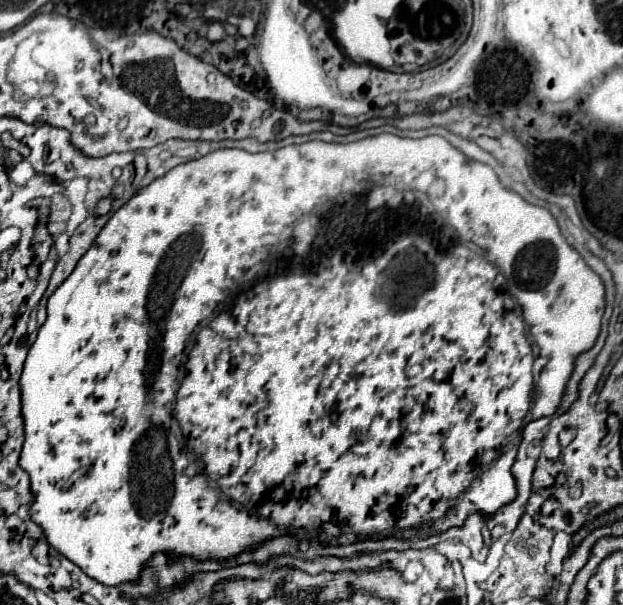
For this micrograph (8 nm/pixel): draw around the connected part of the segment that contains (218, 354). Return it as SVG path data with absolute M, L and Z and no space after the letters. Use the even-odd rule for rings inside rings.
M383 132L383 134L377 134L377 136L367 136L367 138L361 138L361 140L355 140L355 142L349 142L349 144L337 144L337 142L321 142L321 140L311 140L311 142L303 142L303 144L291 144L291 146L285 146L285 148L279 148L279 150L275 150L275 152L259 152L259 154L249 154L249 152L245 152L245 150L235 150L235 148L221 148L221 150L215 150L215 152L211 152L211 154L207 154L207 156L201 156L201 158L197 158L197 160L189 160L189 162L185 162L185 164L183 164L183 166L177 166L177 168L173 168L173 170L171 170L171 172L167 172L167 174L165 174L165 176L161 176L161 178L157 178L157 180L155 180L155 182L151 182L151 184L149 184L149 186L145 186L145 188L139 188L139 190L137 190L137 194L135 194L135 196L133 196L133 198L131 198L131 200L129 200L129 202L127 202L127 204L123 204L123 206L121 206L121 208L119 208L119 210L117 210L117 212L115 212L115 214L113 214L113 216L111 216L111 218L109 218L109 222L107 222L107 224L105 224L105 228L103 228L103 230L101 230L101 234L99 234L99 236L97 236L97 238L95 238L95 242L93 242L93 246L91 246L91 248L89 248L89 250L87 250L87 254L85 254L85 256L83 256L83 258L81 258L81 260L79 260L79 262L77 262L77 266L75 266L75 270L73 270L73 272L71 272L71 274L69 274L69 278L67 278L67 280L65 280L65 282L63 282L63 284L61 284L61 286L59 286L59 288L57 288L57 290L55 290L55 292L53 292L53 294L51 294L51 298L49 298L49 304L47 304L47 320L45 320L45 324L43 324L43 326L41 326L41 328L39 328L39 334L37 334L37 340L35 340L35 344L33 344L33 346L31 346L31 348L29 348L29 354L27 354L27 360L25 360L25 368L23 368L23 374L21 374L21 382L19 382L19 384L21 384L21 406L23 406L23 408L21 408L21 414L23 414L23 422L25 422L25 442L23 442L23 450L21 450L21 458L19 458L19 466L21 466L21 468L23 468L23 470L25 470L25 472L27 472L27 474L29 474L29 476L31 476L31 494L33 494L33 498L35 498L35 500L33 500L33 504L31 504L31 508L29 508L29 514L31 514L31 520L33 520L33 522L35 522L35 524L39 524L39 526L41 526L41 528L43 528L43 532L45 532L45 538L47 538L47 542L49 542L49 546L53 546L53 548L55 548L55 550L57 550L57 552L59 552L59 554L63 554L63 556L65 556L65 558L69 558L69 560L71 560L71 562L73 562L73 564L77 564L77 566L79 566L79 568L81 568L81 570L83 570L83 572L87 572L87 576L91 576L91 578L93 578L93 580L99 580L99 582L101 582L101 584L107 584L107 586L115 586L115 584L125 584L125 582L133 582L133 584L137 584L137 582L139 582L139 580L141 580L141 572L143 572L143 570L145 570L145 568L147 568L147 564L149 564L149 558L151 558L151 556L153 556L153 554L157 554L157 552L163 552L163 554L165 554L165 556L167 556L167 562L169 562L169 564L173 564L173 562L175 562L175 560L179 560L179 556L193 556L193 558L197 558L197 560L217 560L217 562L223 562L223 560L229 560L229 558L235 558L235 556L239 556L239 552L245 552L245 550L247 550L247 548L255 548L255 544L263 544L263 540L271 540L271 538L273 538L273 537L279 537L279 536L283 536L283 535L285 535L285 534L287 534L287 532L311 532L311 536L319 536L319 544L323 544L323 546L327 546L327 544L331 544L331 546L343 546L343 544L351 544L351 542L349 542L349 532L353 532L353 534L359 534L359 536L373 536L373 538L387 538L387 536L391 536L391 534L393 534L393 532L399 532L399 530L402 530L402 531L403 531L403 532L402 532L402 535L401 535L401 537L402 537L402 538L404 538L404 539L410 539L410 540L412 540L412 541L415 541L415 540L417 540L417 539L423 539L423 538L426 538L426 537L428 537L428 536L430 536L430 535L433 535L433 534L441 534L441 533L443 533L443 532L445 532L445 531L447 531L447 530L448 530L448 529L449 529L449 528L451 528L451 527L459 527L459 526L462 526L462 525L463 525L463 523L464 523L464 522L465 522L465 518L467 518L467 516L469 516L469 514L473 514L473 512L479 512L479 514L481 514L481 516L483 516L483 518L491 518L491 516L495 516L495 514L497 514L497 512L499 512L499 508L503 508L503 506L505 506L505 504L509 504L509 502L513 502L513 500L515 500L515 498L517 498L517 484L515 484L515 476L513 476L513 474L511 474L511 466L513 466L513 462L515 462L515 456L501 456L501 454L503 454L503 452L505 452L505 448L507 448L507 444L509 444L509 436L511 436L511 434L515 434L515 432L519 432L519 430L523 430L523 426L525 426L525 424L527 424L527 422L525 422L525 420L527 420L527 412L529 412L529 408L531 408L531 400L533 400L533 386L535 386L535 400L533 400L533 408L531 408L531 414L533 414L533 418L543 418L543 416L553 416L553 414L555 414L555 412L557 412L557 408L559 408L559 404L561 404L561 398L563 398L563 394L565 394L565 386L567 386L567 380L569 380L569 378L571 378L571 374L573 374L573 370L575 370L575 360L577 360L577 356L579 356L579 354L583 354L583 352L587 352L587 350L591 350L591 348L593 348L593 346L595 346L595 342L597 342L597 336L599 336L599 330L601 330L601 318L603 318L603 312L605 312L605 304L607 304L607 302L605 302L605 286L603 286L603 280L601 280L601 276L599 276L599 274L595 274L595 272L593 272L593 270L591 270L591 268L589 268L589 266L587 266L587 264L585 264L585 260L583 260L583 258L581 258L581 254L579 254L579 252L577 252L577 250L575 250L575 248L571 248L571 246L569 246L569 244L567 244L567 242L565 242L565 238L563 238L563 236L561 236L561 230L559 230L559 224L557 224L557 220L555 220L555 216L553 216L553 214L551 214L551 212L549 212L549 210L547 210L547 208L541 208L541 206L535 206L535 204L529 204L529 202L527 202L527 200L523 200L523 198L521 198L521 196L519 196L519 194L517 194L517 192L513 192L513 190L509 190L509 188L505 188L505 186L503 186L503 184L501 184L501 180L499 180L499 178L497 178L497 174L495 174L495 172L493 172L493 168L491 168L491 166L487 166L487 164L483 164L483 162L477 162L477 160L471 160L471 158L467 158L467 156L465 156L465 154L463 154L463 152L461 152L461 150L459 150L459 148L455 148L455 146L453 146L453 144L449 144L449 142L447 142L447 140L445 140L445 138L441 138L441 136L425 136L425 138L419 138L419 140L413 140L413 138L401 138L401 136L395 136L395 134L387 134L387 132ZM375 174L393 174L393 176L395 176L395 178L397 178L397 180L399 180L399 182L401 182L401 184L403 184L403 186L405 186L405 188L417 188L417 190L427 190L427 192L431 192L431 194L433 194L433 192L435 192L435 208L437 208L437 210L439 210L439 212L445 212L445 214L447 214L447 218L449 218L449 222L451 222L451 224L453 224L453 226L455 226L455 230L459 230L459 232L461 232L461 238L467 238L467 242L473 242L473 244L477 244L477 246L479 246L479 248L483 248L483 250L485 250L485 252L487 252L487 256L485 256L485 254L483 254L483 252L475 252L475 250L471 250L471 248L469 248L469 246L467 246L467 244L463 244L463 242L457 242L457 244L453 244L453 246L451 246L451 248L449 248L449 250L447 250L447 248L445 248L445 246L443 246L443 244L441 244L441 238L443 238L443 242L453 242L453 240L455 240L455 236L453 236L453 230L451 230L451 234L445 234L445 232L449 232L449 230L447 230L447 228L443 228L443 230L441 230L441 224L437 224L437 222L435 222L435 220L437 220L437 218L435 218L435 216L433 216L433 214L425 214L425 216L423 216L423 214L421 214L421 206L419 206L419 202L411 202L411 204L407 204L407 212L409 212L409 214L405 214L405 210L403 210L403 214L401 214L401 206L393 206L393 204L391 204L391 208L389 208L389 206L387 206L387 204L389 204L389 202L387 202L387 200L383 200L383 198L379 198L379 196L377 196L377 190L375 190L375 186L373 186L373 184L365 184L365 182L361 182L361 184L355 184L355 186L351 186L351 188L349 188L349 190L343 190L343 192L341 192L341 184L343 184L343 180L345 180L345 178L351 178L351 176L353 176L353 178L357 178L357 180L365 180L365 178L369 178L369 176L375 176ZM321 202L325 202L325 204L323 204L323 206L321 206L321 208L319 208L319 210L315 210L315 214L319 214L319 216L317 216L317 218L319 218L319 226L317 226L317 234L315 234L315 236L313 236L313 240L311 240L311 242L309 242L309 244L297 244L297 242L295 242L295 246L293 246L293 250L295 250L295 260L293 260L293 256L291 256L291 258L289 258L289 262L287 262L287 264L285 264L285 268L283 268L283 276L267 276L267 280L259 280L259 282L257 282L257 284L255 284L255 286L253 286L253 288L251 288L251 290L247 290L247 292L243 292L243 294L241 294L241 296L239 296L239 298L237 298L237 302L235 302L235 306L233 306L233 308L231 308L231 310L227 310L227 312L221 312L221 314L219 314L219 316L215 316L215 320L211 320L211 322L209 322L209 324L207 324L207 326L204 326L204 327L202 327L202 328L201 328L201 329L200 329L200 331L199 331L199 332L198 332L198 333L197 333L197 335L196 335L196 341L195 341L195 343L197 343L197 344L196 344L196 345L195 345L195 346L194 346L194 348L193 348L193 349L192 349L192 350L191 350L191 354L189 354L189 360L187 360L187 363L186 363L186 364L185 364L185 368L187 368L187 370L185 370L185 378L183 378L183 382L181 382L181 386L179 386L179 380L177 380L177 378L179 378L179 368L181 368L181 362L183 362L183 348L185 348L185 340L187 340L187 336L189 336L189 334L191 334L191 332L193 332L193 330L195 330L195 328L197 328L197 326L199 326L199 324L203 324L203 322L205 322L205 320L207 320L207 318L209 318L209 316L211 316L211 312L213 312L213 310L215 310L215 308L217 308L217 304L221 304L221 302L223 302L223 300L225 300L225 296L227 296L227 294L225 294L225 290L227 290L227 288L235 288L235 276L241 276L241 274L243 274L243 272L245 272L245 270L249 270L249 268L251 268L251 266L255 266L255 264L257 264L257 262L261 262L261 256L263 256L263 260L265 260L265 258L267 258L267 254L265 254L265 252L269 252L269 248L271 248L271 246L273 246L273 244L275 244L275 240L277 240L277 238L279 238L279 234L281 234L281 230L283 230L283 228L285 228L285 226L289 226L289 224L293 224L293 222L295 222L295 220L297 220L297 218L299 218L299 216L301 216L301 214L309 214L309 212L311 212L311 210L313 210L313 208L315 208L315 206L317 206L317 204L321 204ZM351 214L353 214L353 218L349 218L349 222L345 222L345 230L341 230L341 228L339 228L339 218L341 218L341 216L351 216ZM499 270L501 270L501 272L503 272L503 274L505 274L505 278L507 278L507 292L509 292L509 294L511 294L511 296L509 296L509 294L507 294L507 292L503 292L503 290L501 290L501 284L499 284ZM527 328L529 328L529 334L531 334L531 336L533 336L533 342L535 342L535 344L537 344L537 346L539 346L539 348L543 348L543 356L545 356L545 358L547 358L547 364L545 364L545 368L543 368L543 370L541 370L541 376L543 376L543 380L537 380L537 384L535 384L535 380L533 380L533 362L535 362L535 358L533 358L533 348L531 348L531 342L529 342L529 338L527 338ZM175 392L177 392L177 406L175 406L175 418L177 418L177 422L179 422L179 426L181 426L181 432L183 432L183 434L185 434L185 440L187 440L187 450L191 450L191 452L193 452L193 454L197 454L197 458L199 458L199 460L201 460L201 462L203 462L203 464L205 464L205 474L207 474L207 476L209 476L209 478L211 478L211 480L213 480L213 478L215 478L215 482L217 482L217 486L219 486L219 488L221 488L221 490L223 490L223 494L227 494L227 496L229 496L229 498L231 498L231 500L233 500L233 502L237 502L237 504L239 504L239 506L243 506L243 508L245 508L245 509L241 509L241 510L239 510L239 509L238 509L238 508L236 508L236 507L235 507L235 506L234 506L234 505L231 505L231 504L230 504L230 502L229 502L229 501L226 501L226 500L225 500L225 501L224 501L224 500L219 500L219 496L217 496L217 490L215 490L215 488L213 488L213 486L209 486L209 484L207 484L207 482L209 482L209 480L207 480L207 476L205 476L205 474L203 474L203 468L201 468L201 464L199 464L199 462L197 462L197 460L195 460L195 458L193 458L193 456L189 456L189 454L187 454L187 450L185 450L185 448L183 448L183 446L179 446L179 440L177 440L177 438L175 438L175 434L173 434L173 430L171 430L171 418L173 418L173 404L175 404ZM131 486L133 486L133 496L135 496L135 498L143 498L143 500L147 500L147 512L155 512L155 514L179 514L179 516L161 516L161 520L163 520L163 522L165 522L165 524L163 524L163 526L161 526L161 534L159 534L159 536L161 536L161 542L159 542L159 536L155 536L155 524L151 524L151 520L147 520L147 516L139 516L139 508L135 508L135 498L133 498L133 496L131 496ZM291 490L299 490L299 492L301 492L301 494L299 494L299 496L293 496L293 494L291 494ZM435 520L439 520L439 521L438 521L438 522L439 522L439 524L437 524L437 526L438 526L438 527L435 527L435 524L432 524L432 526L431 526L431 527L430 527L430 526L428 526L428 525L426 525L426 524L431 524L431 522L435 522Z

